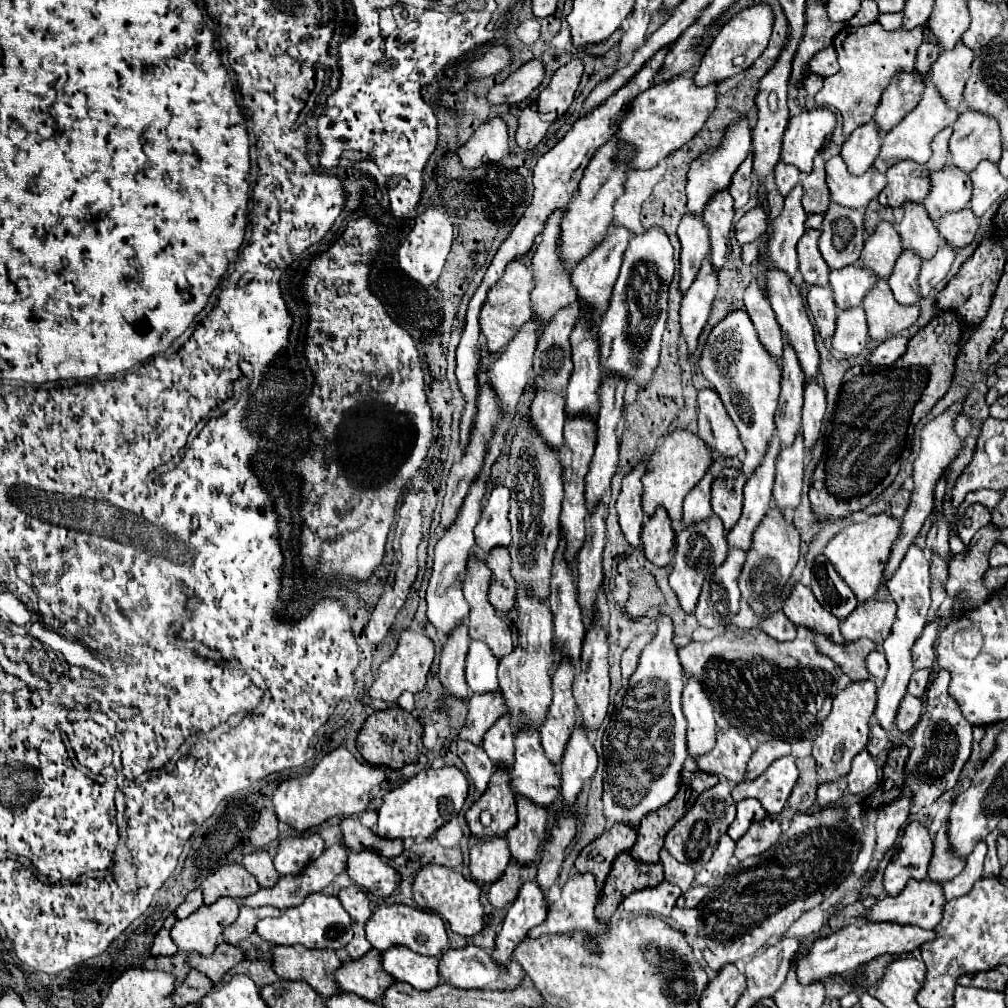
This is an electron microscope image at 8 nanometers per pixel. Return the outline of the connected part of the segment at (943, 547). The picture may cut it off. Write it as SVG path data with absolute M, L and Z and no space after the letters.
M937 514L937 524L933 524L931 526L931 530L929 530L929 534L927 534L927 548L935 554L939 554L941 558L945 558L947 562L951 562L951 558L953 558L953 552L951 552L951 548L949 548L949 522L941 516L941 514Z

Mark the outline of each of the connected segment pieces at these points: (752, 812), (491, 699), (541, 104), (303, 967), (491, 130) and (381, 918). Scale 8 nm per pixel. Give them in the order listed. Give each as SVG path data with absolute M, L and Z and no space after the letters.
M745 798L745 800L739 800L737 802L737 816L733 820L733 824L729 826L727 834L737 842L751 826L751 822L759 822L765 818L765 810L761 806L761 802L757 802L755 798Z
M501 690L495 694L471 694L467 706L469 706L469 712L459 738L465 738L475 744L481 744L483 734L489 730L489 726L497 718L509 712L507 704L503 702Z
M571 60L569 64L561 66L553 74L547 88L541 90L541 94L537 98L537 110L541 114L557 112L559 116L563 116L575 98L581 76L583 76L583 62L581 60Z
M275 946L273 970L281 980L307 982L321 998L339 994L335 986L335 970L343 964L333 950L307 950L305 946Z
M493 118L481 124L469 142L457 150L461 164L469 170L483 164L495 164L507 154L507 124L501 118Z
M393 904L393 906L379 906L377 912L369 918L367 926L367 940L373 948L379 952L389 950L391 946L407 946L411 952L423 954L423 956L437 956L441 950L449 944L445 924L439 914L425 912L419 908L411 908L405 904Z

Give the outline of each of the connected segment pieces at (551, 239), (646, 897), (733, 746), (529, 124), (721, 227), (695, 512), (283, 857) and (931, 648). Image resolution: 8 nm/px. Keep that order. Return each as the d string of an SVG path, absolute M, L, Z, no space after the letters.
M565 208L555 210L551 218L547 220L547 226L543 228L543 242L537 246L533 256L533 276L535 276L535 288L531 292L531 304L543 318L541 330L545 328L545 322L551 320L551 314L555 314L561 306L569 306L575 302L575 288L571 286L571 270L563 266L563 258L559 258L559 234L561 234L561 220L563 220Z
M663 880L659 886L643 888L629 894L629 898L623 900L623 908L631 914L645 914L647 910L647 914L667 918L679 896L681 896L679 886Z
M735 728L717 730L717 744L711 752L695 758L699 770L725 776L727 780L739 784L745 778L747 762L753 754L747 738L739 734Z
M527 106L519 116L519 128L517 128L517 136L515 136L517 146L521 150L535 148L541 142L541 138L545 136L547 128L549 128L549 122L543 122L539 118L539 112L535 108L531 110Z
M723 190L723 194L715 194L715 198L707 202L703 222L709 230L709 240L711 240L709 258L713 266L719 270L729 254L729 238L733 226L733 198L727 190Z
M709 470L703 476L703 480L687 494L681 526L691 526L693 522L709 518L713 514L713 510L711 510L711 482L713 482L713 476Z
M319 834L293 836L293 838L281 840L277 856L273 858L273 862L275 862L275 868L281 876L299 874L323 850L325 850L325 842Z
M929 622L921 634L921 638L913 646L913 664L915 670L919 668L933 668L935 662L935 640L937 640L939 624Z

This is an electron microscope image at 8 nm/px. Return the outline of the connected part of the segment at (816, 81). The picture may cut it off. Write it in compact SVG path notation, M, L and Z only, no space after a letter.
M811 72L811 74L805 78L805 90L807 90L807 94L813 96L813 94L817 94L821 88L823 88L823 78Z

